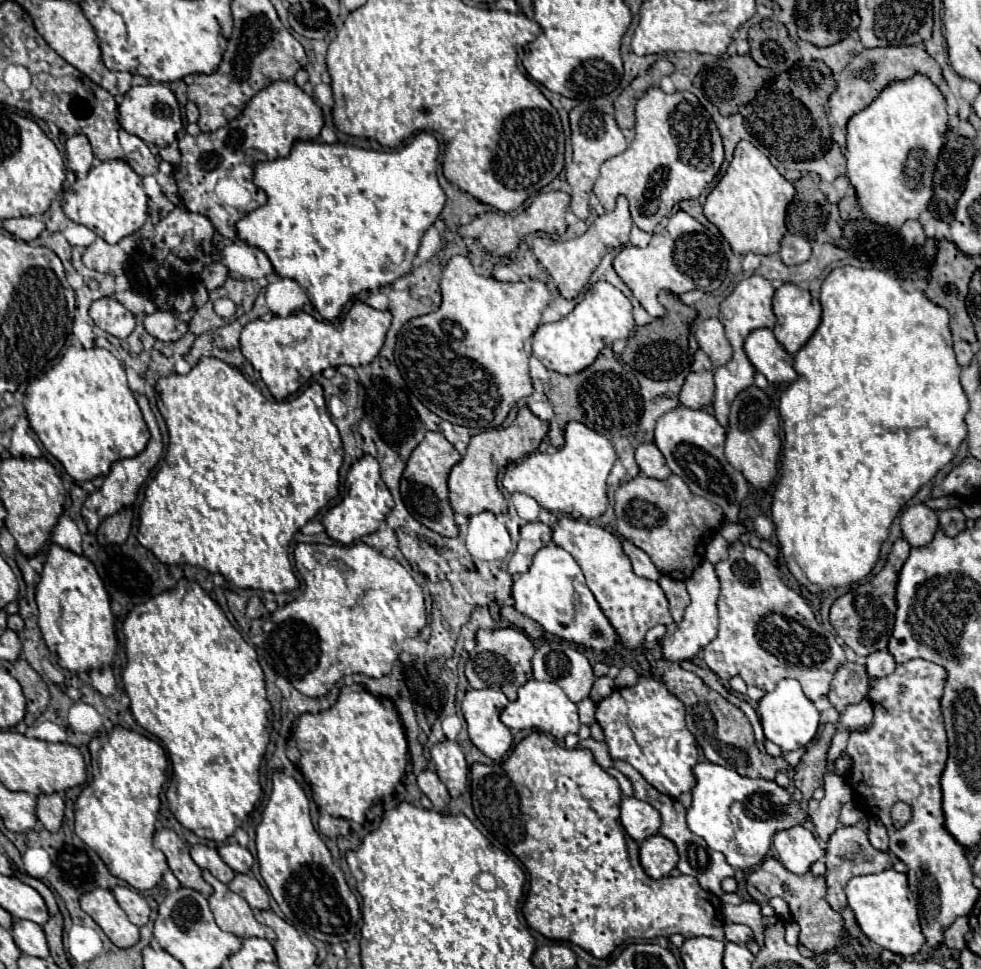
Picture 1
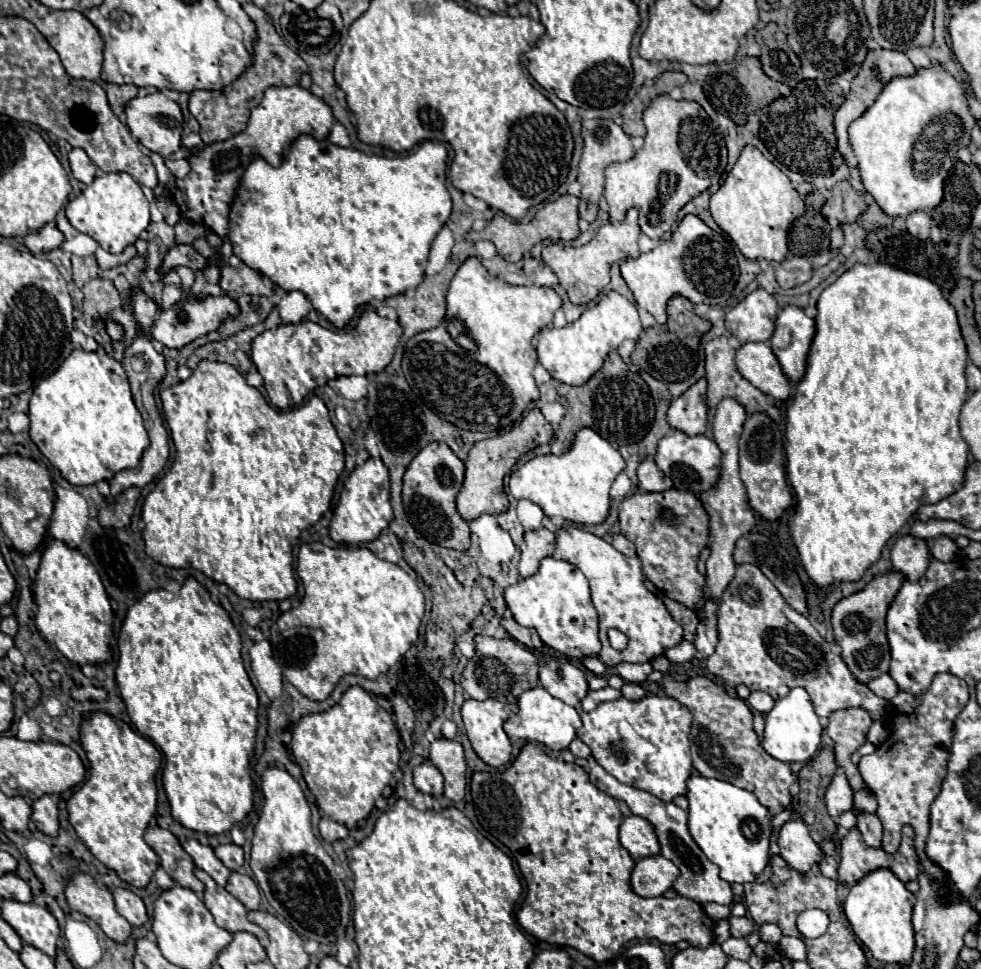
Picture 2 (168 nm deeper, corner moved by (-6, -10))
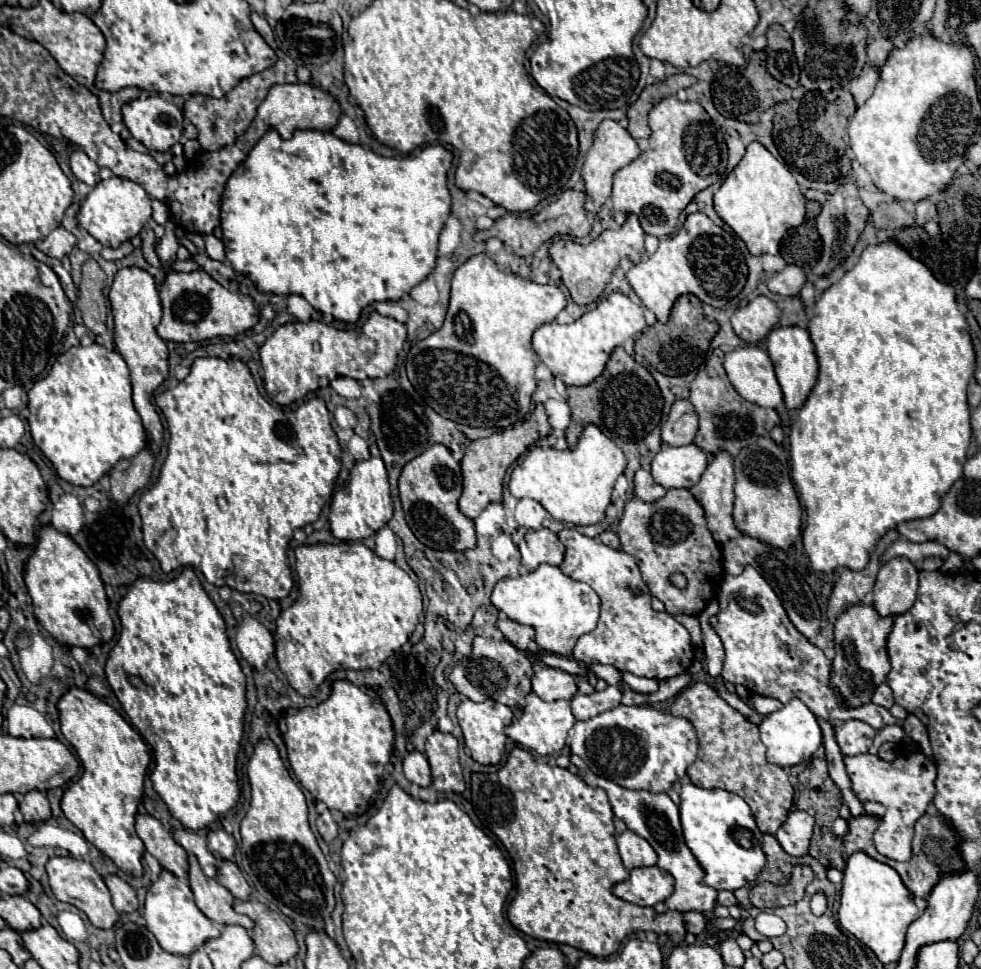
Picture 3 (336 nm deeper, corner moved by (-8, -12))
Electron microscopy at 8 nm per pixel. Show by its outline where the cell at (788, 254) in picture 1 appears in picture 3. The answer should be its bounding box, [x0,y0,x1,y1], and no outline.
[768,264,806,296]

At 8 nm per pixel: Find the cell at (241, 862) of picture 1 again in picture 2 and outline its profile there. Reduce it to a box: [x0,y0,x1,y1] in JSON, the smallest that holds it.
[214,844,244,870]

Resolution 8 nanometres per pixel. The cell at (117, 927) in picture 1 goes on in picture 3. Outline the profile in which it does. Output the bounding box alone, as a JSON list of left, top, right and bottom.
[46,856,118,928]

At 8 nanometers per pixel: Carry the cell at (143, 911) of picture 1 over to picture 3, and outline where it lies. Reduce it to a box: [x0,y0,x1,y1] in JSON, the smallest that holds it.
[104,874,138,914]

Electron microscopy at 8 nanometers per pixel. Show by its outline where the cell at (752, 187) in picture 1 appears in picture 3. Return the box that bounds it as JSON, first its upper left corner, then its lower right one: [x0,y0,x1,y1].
[714,142,806,254]

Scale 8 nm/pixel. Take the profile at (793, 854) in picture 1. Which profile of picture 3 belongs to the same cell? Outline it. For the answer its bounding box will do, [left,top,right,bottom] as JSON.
[774,810,814,856]

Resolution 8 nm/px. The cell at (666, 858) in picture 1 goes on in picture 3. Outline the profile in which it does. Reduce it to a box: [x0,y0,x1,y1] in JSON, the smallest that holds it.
[614,866,674,906]

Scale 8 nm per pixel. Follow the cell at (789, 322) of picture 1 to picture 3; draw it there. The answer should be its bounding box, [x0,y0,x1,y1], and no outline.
[766,326,818,410]

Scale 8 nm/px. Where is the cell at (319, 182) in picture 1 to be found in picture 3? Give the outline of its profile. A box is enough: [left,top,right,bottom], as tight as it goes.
[222,130,452,322]

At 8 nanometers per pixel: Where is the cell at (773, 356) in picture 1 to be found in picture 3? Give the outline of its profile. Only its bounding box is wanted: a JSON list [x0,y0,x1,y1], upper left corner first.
[724,348,784,408]

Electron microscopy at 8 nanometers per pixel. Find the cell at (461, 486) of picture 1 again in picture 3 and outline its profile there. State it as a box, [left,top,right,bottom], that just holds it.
[460,404,552,518]

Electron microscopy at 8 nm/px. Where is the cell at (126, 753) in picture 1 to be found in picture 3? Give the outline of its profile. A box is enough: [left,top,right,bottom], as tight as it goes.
[58,688,152,876]

